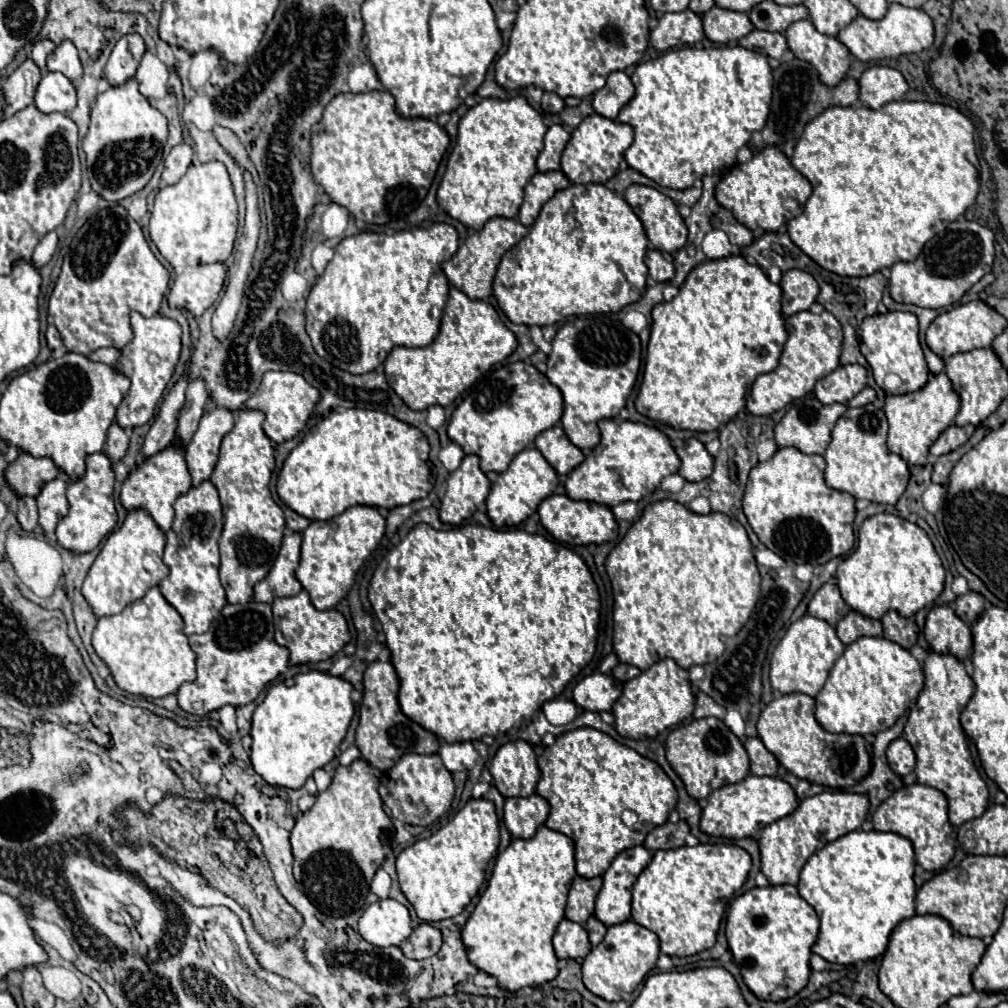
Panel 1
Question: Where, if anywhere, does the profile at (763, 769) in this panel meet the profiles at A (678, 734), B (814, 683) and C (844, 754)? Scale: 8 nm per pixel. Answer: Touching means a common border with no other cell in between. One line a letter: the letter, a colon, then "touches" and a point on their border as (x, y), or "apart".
A: touches (748, 756)
B: apart
C: touches (768, 749)

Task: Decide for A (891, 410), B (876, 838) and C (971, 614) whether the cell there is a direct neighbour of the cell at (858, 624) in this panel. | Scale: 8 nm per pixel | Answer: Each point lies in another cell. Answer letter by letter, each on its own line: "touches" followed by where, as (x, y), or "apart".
A: apart
B: apart
C: apart

